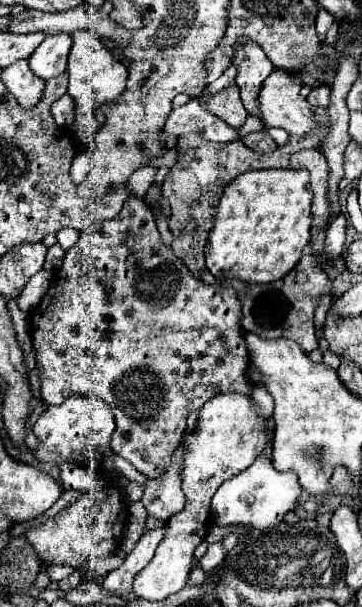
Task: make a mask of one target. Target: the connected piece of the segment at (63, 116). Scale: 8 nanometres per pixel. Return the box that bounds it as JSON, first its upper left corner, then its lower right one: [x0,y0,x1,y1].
[51,95,75,127]

